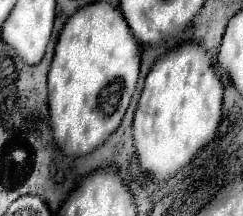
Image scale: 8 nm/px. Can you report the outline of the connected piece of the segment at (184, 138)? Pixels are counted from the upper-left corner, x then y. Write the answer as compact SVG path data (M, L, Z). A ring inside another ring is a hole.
M186 42L162 56L150 70L134 116L134 148L140 168L152 176L154 182L166 182L188 166L196 154L214 140L222 120L222 82L210 64L204 48L196 42Z

